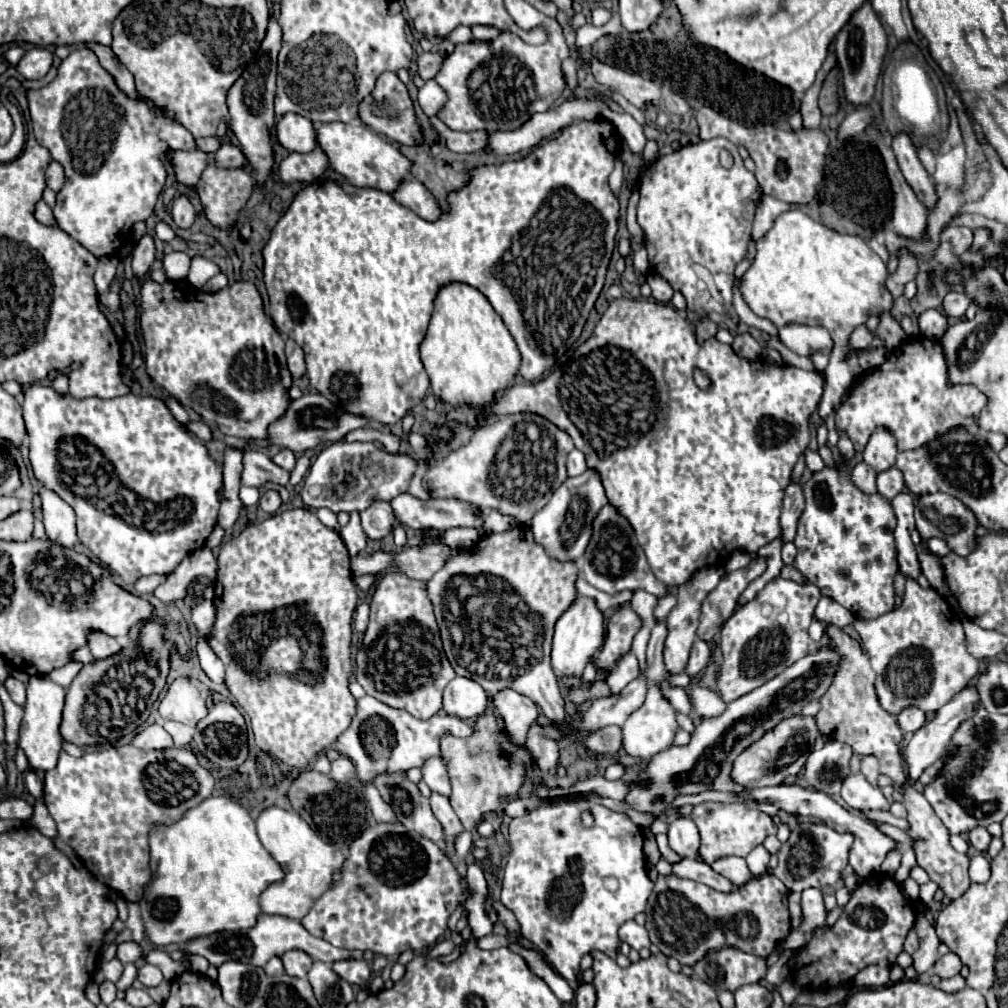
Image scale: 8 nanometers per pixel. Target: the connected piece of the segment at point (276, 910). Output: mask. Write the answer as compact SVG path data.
M278 806L266 808L256 818L256 830L262 846L272 854L276 862L280 862L284 870L284 878L280 882L270 884L260 894L262 912L302 920L312 908L312 902L318 900L330 888L334 872L342 868L342 852L336 846L320 840L316 832L294 810L282 810Z

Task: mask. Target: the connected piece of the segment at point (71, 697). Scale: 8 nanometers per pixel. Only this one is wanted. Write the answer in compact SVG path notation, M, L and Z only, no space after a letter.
M120 652L114 658L98 660L96 664L86 664L82 668L82 672L74 678L72 686L66 692L66 704L64 704L64 712L62 712L62 724L60 724L60 734L66 742L76 744L78 748L98 746L98 744L108 742L106 738L88 732L88 728L84 724L84 702L86 702L88 694L94 690L94 686L100 684L100 680L108 672L108 668L124 662L124 654L126 652Z

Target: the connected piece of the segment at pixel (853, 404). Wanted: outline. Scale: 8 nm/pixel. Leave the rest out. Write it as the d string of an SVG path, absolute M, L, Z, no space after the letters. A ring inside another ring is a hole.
M912 336L904 346L898 348L898 352L894 350L882 366L866 372L862 380L852 386L848 402L842 404L836 414L836 426L850 436L856 452L864 450L870 434L878 426L894 430L898 450L914 450L954 426L970 428L974 424L974 416L978 416L982 406L986 406L986 396L980 390L974 390L974 386L946 386L946 360L942 358L942 346L938 346L938 340Z

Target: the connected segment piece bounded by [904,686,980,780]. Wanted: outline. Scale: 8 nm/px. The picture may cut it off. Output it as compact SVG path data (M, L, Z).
M966 686L964 690L960 690L948 704L944 704L938 712L936 712L936 718L928 724L924 724L920 730L914 732L912 740L908 742L906 750L904 750L904 760L908 764L908 776L910 780L918 780L922 770L926 770L926 766L934 764L948 748L950 740L952 740L952 734L958 730L958 726L968 720L970 716L976 714L976 708L980 704L980 698L978 698L978 690L976 686Z

